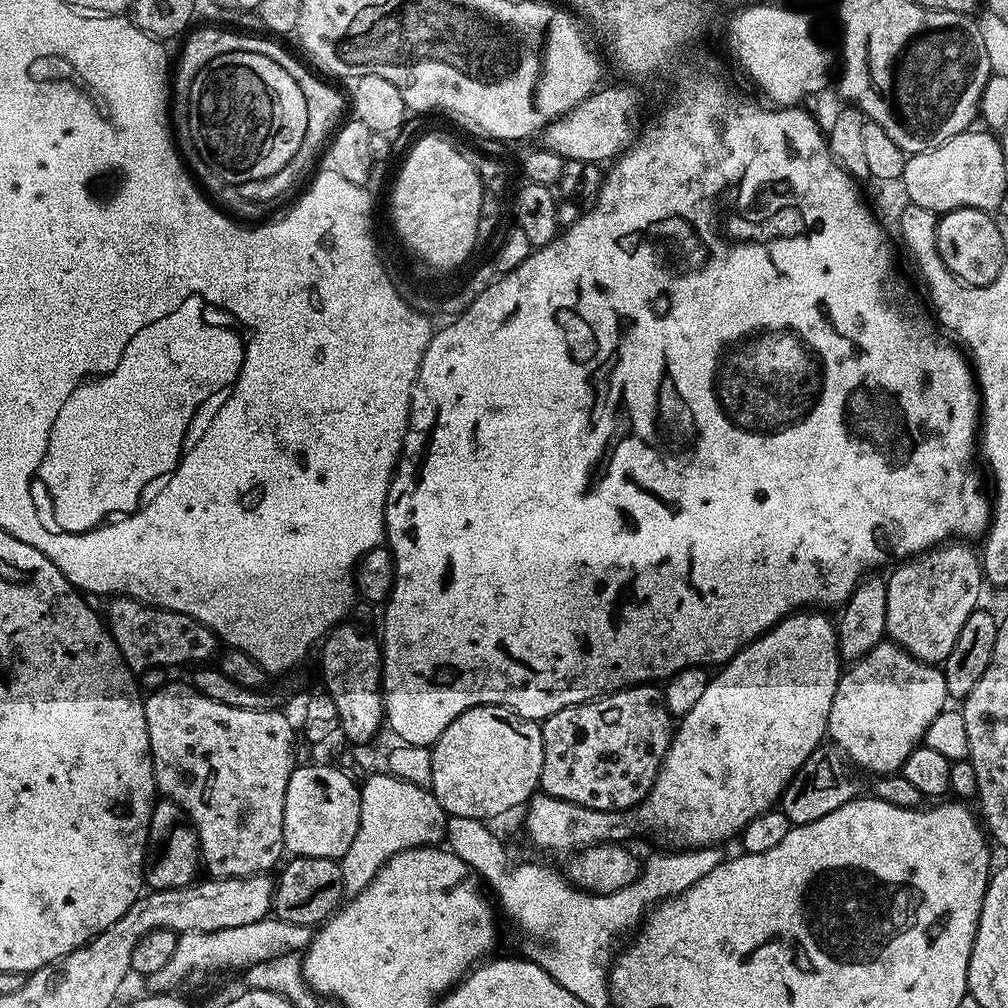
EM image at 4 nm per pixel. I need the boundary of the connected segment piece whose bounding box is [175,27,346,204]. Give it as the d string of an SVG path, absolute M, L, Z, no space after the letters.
M193 27L191 31L183 37L183 40L185 39L184 49L180 52L180 58L175 61L179 79L179 93L183 98L187 97L193 78L197 76L211 60L218 58L222 54L230 54L231 52L257 52L266 58L270 58L270 62L278 62L278 66L282 66L282 70L286 70L286 74L290 74L290 78L294 78L298 82L298 86L302 90L302 98L306 98L308 125L306 126L306 134L304 135L304 144L298 146L294 158L290 158L290 162L286 162L286 166L282 166L282 170L278 170L278 174L270 174L270 178L266 178L265 180L251 180L250 182L242 182L241 184L235 185L234 192L237 192L246 203L268 204L271 200L276 200L279 196L286 195L287 192L299 182L300 175L315 162L316 155L320 152L320 147L322 147L323 144L325 147L334 125L341 119L339 116L343 114L344 108L346 112L345 97L343 100L343 98L340 97L339 90L331 88L331 86L327 84L327 82L329 83L327 79L321 78L311 67L308 67L309 69L303 68L282 45L275 44L272 40L259 40L256 36L243 36L240 32L223 32L220 28L195 28L196 27Z

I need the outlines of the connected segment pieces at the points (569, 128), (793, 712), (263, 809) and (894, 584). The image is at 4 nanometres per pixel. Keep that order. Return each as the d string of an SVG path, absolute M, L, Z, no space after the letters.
M632 84L607 86L587 96L574 110L560 116L542 133L543 147L563 160L584 160L587 164L615 161L616 157L633 143L640 124L640 92Z
M797 610L785 616L783 620L779 620L776 625L768 629L764 635L759 636L757 640L753 640L745 648L741 648L723 667L713 671L707 677L703 690L698 694L698 698L694 698L690 710L686 710L686 714L682 714L682 718L671 721L664 738L664 745L662 745L659 754L656 755L654 760L650 778L646 782L646 786L638 794L638 798L634 798L634 802L630 802L614 812L602 812L581 809L578 806L567 805L566 802L555 801L554 798L535 793L529 799L529 802L531 802L527 812L524 813L524 819L529 827L530 835L535 837L535 841L539 845L559 848L613 839L615 841L625 841L637 849L639 849L638 847L645 848L644 852L647 855L662 855L663 857L677 854L702 853L709 850L724 852L726 848L724 840L730 839L732 835L733 839L737 834L743 832L751 820L758 818L758 814L771 812L777 807L778 801L783 797L785 790L788 789L789 782L796 776L796 771L804 765L806 758L810 758L810 754L816 748L821 747L822 741L825 739L828 730L828 719L830 718L830 706L834 702L836 687L842 675L842 661L840 649L836 642L837 625L833 621L831 624L820 612L823 611Z
M195 679L192 680L164 680L157 688L152 688L141 699L140 709L146 726L146 738L152 751L152 789L161 800L172 802L185 812L196 830L199 840L199 850L203 859L213 869L213 873L244 873L248 869L263 868L273 863L276 855L282 852L284 839L282 838L282 814L284 813L284 792L288 788L288 779L298 767L296 761L296 736L292 733L292 724L287 720L283 711L259 712L246 710L238 706L226 706L210 698Z
M948 544L945 548L941 546L933 547L931 550L923 554L917 554L903 562L897 563L896 568L892 572L892 577L887 577L886 583L886 636L893 644L897 644L899 648L904 648L916 660L923 660L926 664L943 665L945 658L950 654L950 650L954 650L954 642L958 642L958 630L962 630L962 626L966 623L966 618L970 618L972 612L977 611L976 603L978 602L978 590L982 583L982 569L975 551L971 552L968 548L963 548L960 544Z

